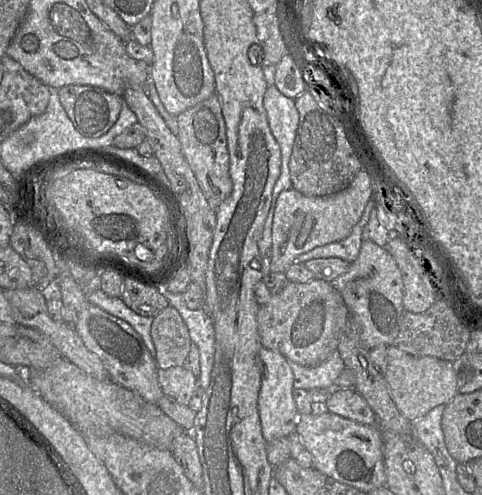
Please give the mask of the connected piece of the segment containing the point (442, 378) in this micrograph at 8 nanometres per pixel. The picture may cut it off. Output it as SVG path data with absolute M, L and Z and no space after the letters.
M394 345L387 347L387 369L383 374L392 400L409 421L425 416L438 405L446 405L457 394L457 379L453 362L431 356L413 356Z

